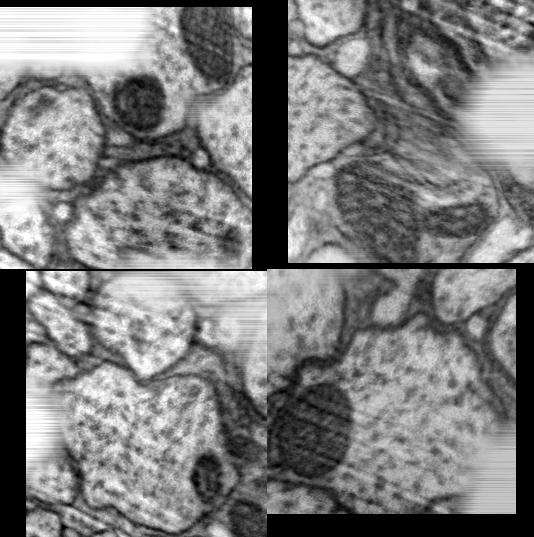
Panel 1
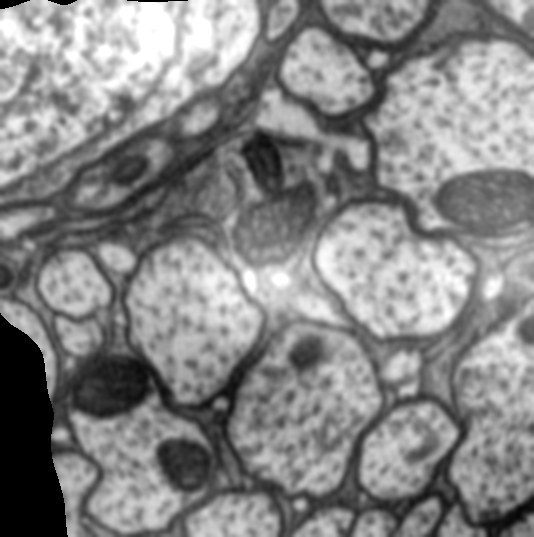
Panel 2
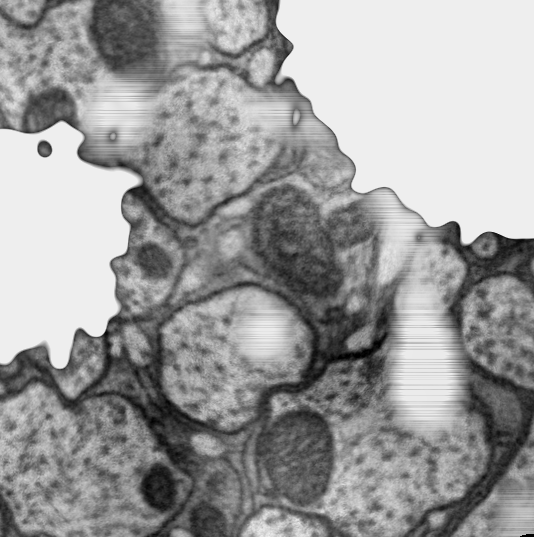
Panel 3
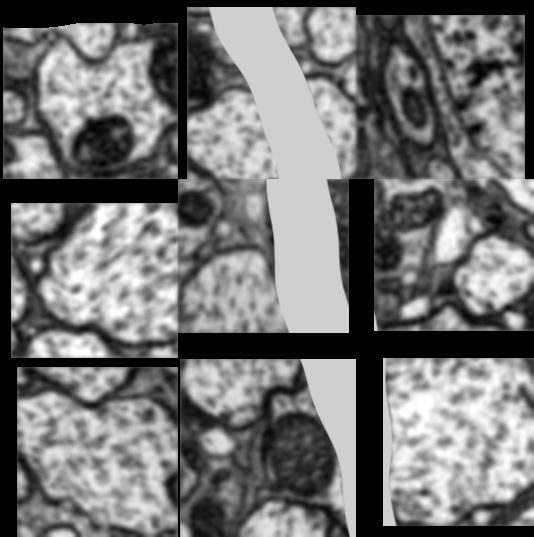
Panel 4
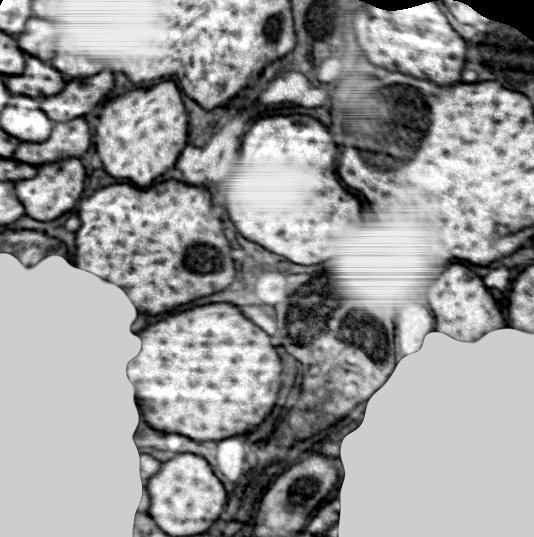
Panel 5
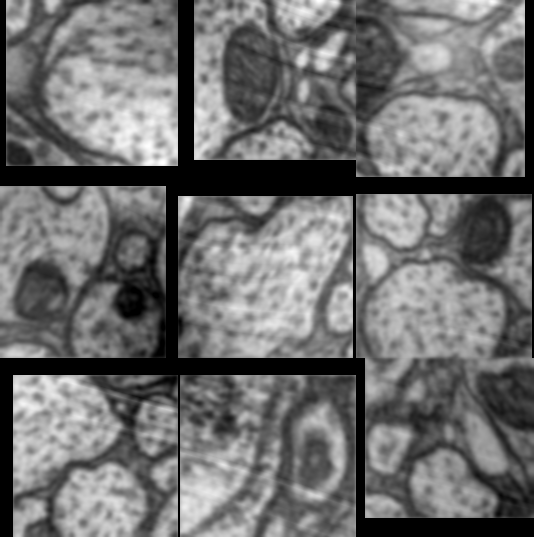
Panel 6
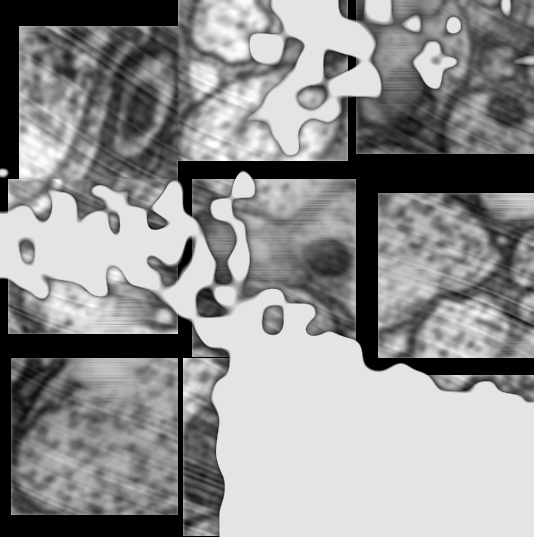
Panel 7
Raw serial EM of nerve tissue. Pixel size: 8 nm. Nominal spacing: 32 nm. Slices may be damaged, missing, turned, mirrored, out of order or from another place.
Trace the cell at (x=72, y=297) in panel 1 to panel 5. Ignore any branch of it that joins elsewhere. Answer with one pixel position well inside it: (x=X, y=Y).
(x=67, y=141)

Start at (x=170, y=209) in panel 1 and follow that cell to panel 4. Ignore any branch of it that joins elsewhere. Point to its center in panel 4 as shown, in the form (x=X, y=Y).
(x=155, y=249)

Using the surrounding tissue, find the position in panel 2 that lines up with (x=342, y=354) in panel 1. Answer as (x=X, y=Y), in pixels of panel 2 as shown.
(x=399, y=194)

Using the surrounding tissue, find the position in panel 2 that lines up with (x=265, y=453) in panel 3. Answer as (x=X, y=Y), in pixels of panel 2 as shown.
(x=492, y=228)

